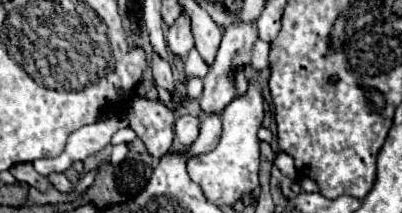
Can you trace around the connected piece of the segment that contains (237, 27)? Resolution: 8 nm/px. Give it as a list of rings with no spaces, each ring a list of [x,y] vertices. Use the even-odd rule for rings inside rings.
[[[237,22],[225,28],[215,64],[209,68],[209,74],[205,76],[205,88],[201,94],[201,108],[205,112],[223,112],[223,108],[235,98],[235,74],[239,70],[245,70],[251,64],[253,44],[257,42],[257,38],[259,36],[253,22]]]

